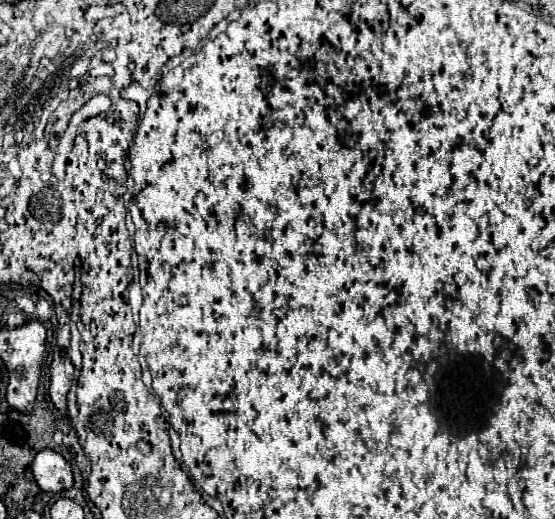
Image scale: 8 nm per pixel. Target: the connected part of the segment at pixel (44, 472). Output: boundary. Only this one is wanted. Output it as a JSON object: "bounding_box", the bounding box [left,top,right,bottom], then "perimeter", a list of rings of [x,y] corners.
{"bounding_box":[31,449,73,493],"perimeter":[[[43,449],[35,455],[31,471],[35,475],[37,485],[45,493],[59,493],[73,485],[71,465],[63,459],[61,453],[53,449]]]}

